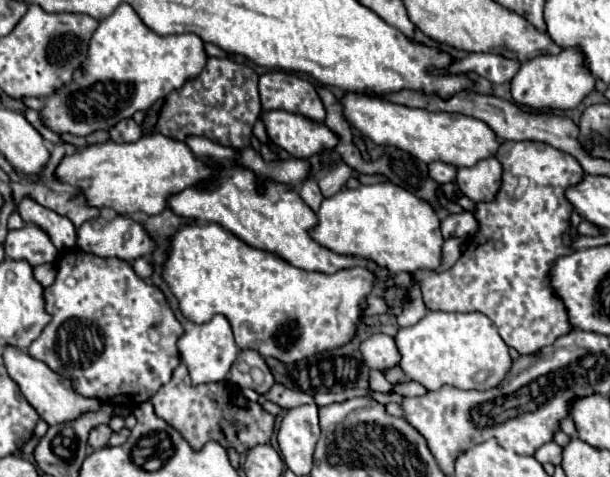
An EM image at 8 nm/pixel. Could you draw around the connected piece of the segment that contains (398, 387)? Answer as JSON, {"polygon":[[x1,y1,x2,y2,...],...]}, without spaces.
{"polygon":[[409,381,409,383,395,383,393,385,393,393,399,393,403,397,415,397,415,395,425,395,427,389,421,383]]}

